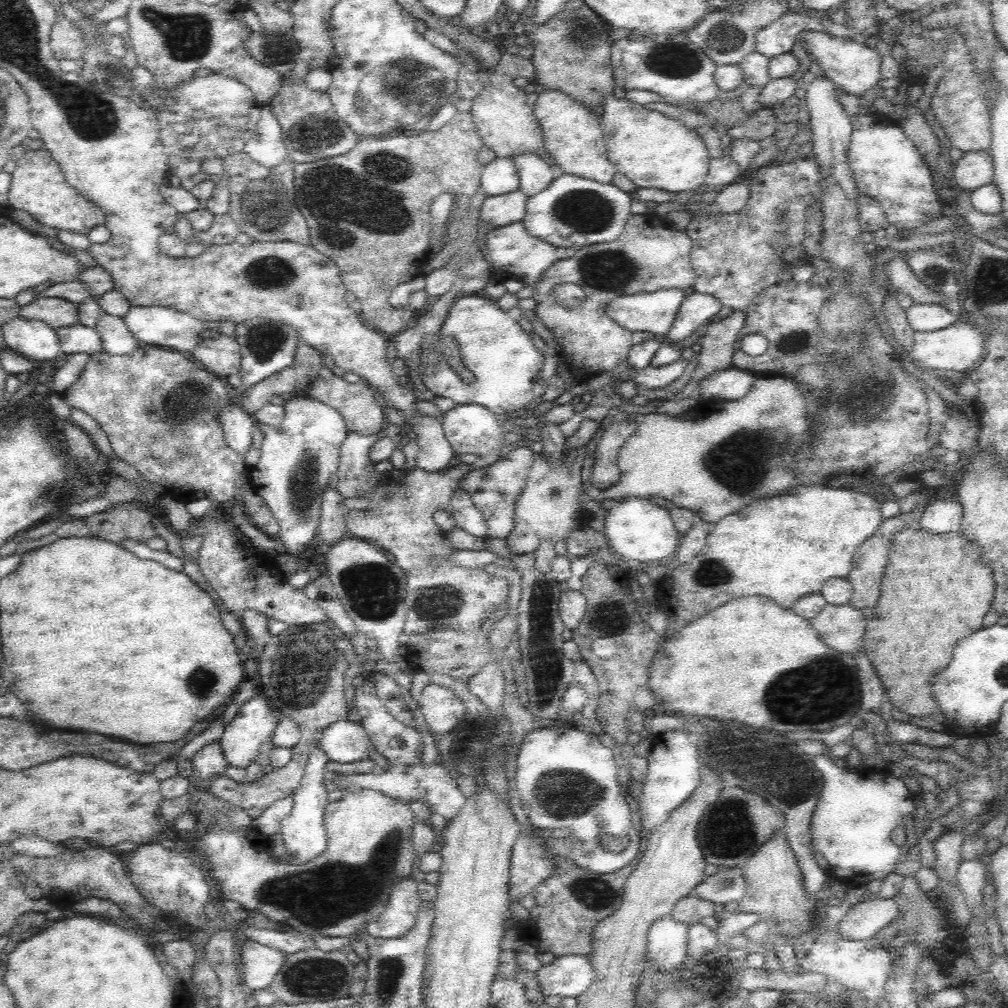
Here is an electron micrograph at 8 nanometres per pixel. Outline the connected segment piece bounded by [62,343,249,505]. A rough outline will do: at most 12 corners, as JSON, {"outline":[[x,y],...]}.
{"outline":[[94,352],[62,394],[185,505],[249,468],[230,383],[184,353]]}

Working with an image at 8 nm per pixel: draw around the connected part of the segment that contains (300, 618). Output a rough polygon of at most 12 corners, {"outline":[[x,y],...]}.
{"outline":[[202,518],[194,560],[227,610],[288,626],[329,616],[275,557]]}

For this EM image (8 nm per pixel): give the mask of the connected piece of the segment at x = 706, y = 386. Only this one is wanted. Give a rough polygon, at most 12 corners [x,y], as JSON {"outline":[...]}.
{"outline":[[716,370],[700,380],[700,398],[740,400],[752,371]]}

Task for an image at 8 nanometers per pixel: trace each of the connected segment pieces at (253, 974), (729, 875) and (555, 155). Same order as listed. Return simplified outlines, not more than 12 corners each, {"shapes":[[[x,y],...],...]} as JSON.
{"shapes":[[[246,940],[242,984],[249,991],[269,986],[286,954]],[[719,866],[693,890],[711,904],[738,902],[741,867]],[[552,89],[533,114],[544,154],[602,184],[617,170],[599,116]]]}

